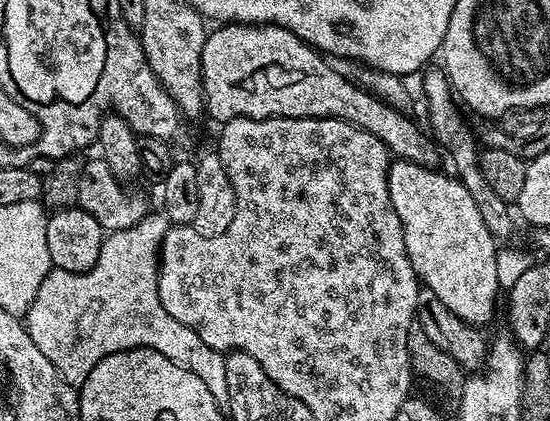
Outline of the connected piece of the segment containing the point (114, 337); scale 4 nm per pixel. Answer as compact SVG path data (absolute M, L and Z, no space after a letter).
M149 213L129 229L112 231L101 245L101 257L93 269L75 274L54 268L41 283L25 322L34 344L53 362L67 383L83 385L97 361L113 353L148 347L168 355L177 365L197 373L213 393L215 402L226 405L229 385L225 385L225 355L209 349L193 329L181 325L161 305L157 289L159 246L169 220L162 213Z

